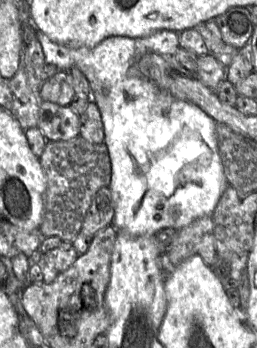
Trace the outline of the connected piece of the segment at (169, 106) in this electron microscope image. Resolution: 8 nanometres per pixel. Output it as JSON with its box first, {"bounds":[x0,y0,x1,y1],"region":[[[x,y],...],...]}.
{"bounds":[29,16,229,236],"region":[[[32,16],[29,22],[36,31],[45,62],[61,71],[77,67],[89,82],[91,100],[99,108],[104,142],[111,159],[109,188],[115,208],[112,225],[117,232],[131,236],[154,236],[164,228],[180,230],[198,218],[212,217],[223,192],[229,186],[219,155],[216,135],[218,123],[198,106],[171,96],[157,85],[161,75],[169,75],[177,67],[179,33],[160,30],[139,38],[108,37],[93,48],[70,47],[51,40],[38,28]]]}

